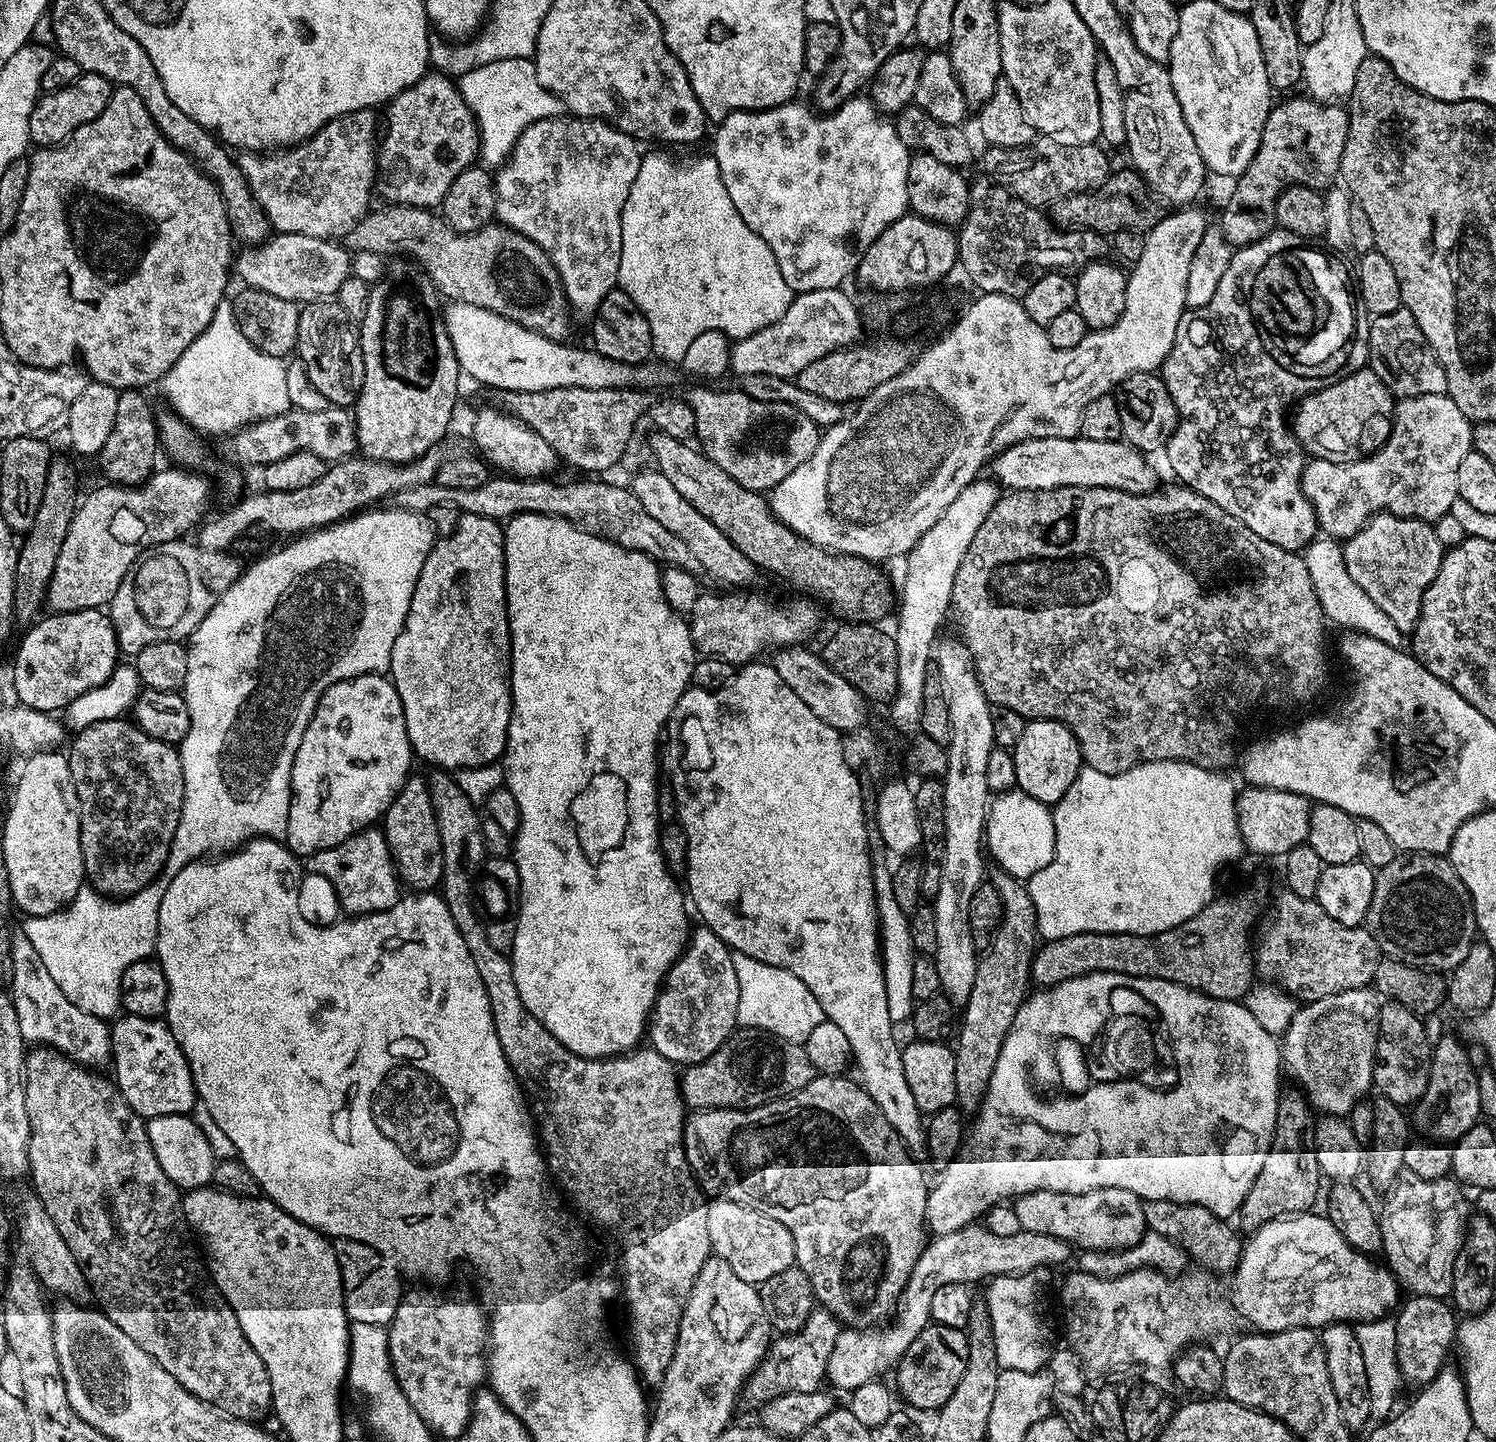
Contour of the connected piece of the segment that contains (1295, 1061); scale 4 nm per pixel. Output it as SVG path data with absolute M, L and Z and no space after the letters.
M1369 987L1339 991L1325 998L1301 1005L1291 1019L1291 1024L1282 1037L1281 1061L1285 1070L1301 1085L1301 1091L1309 1105L1319 1113L1331 1117L1345 1117L1359 1100L1373 1087L1373 1066L1376 1063L1376 1042L1381 999Z

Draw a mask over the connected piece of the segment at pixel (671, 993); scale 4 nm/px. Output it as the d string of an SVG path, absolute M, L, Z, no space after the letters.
M697 928L691 931L684 952L664 978L648 1027L650 1046L684 1068L705 1061L738 1026L740 986L731 949L709 928Z

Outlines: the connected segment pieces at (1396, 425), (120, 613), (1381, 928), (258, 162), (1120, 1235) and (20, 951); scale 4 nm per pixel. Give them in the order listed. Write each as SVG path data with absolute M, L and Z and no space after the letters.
M1422 394L1421 396L1406 396L1396 404L1396 412L1392 415L1392 429L1388 435L1388 440L1377 452L1371 456L1361 456L1359 460L1353 460L1350 464L1335 464L1329 460L1309 459L1304 466L1304 473L1300 475L1300 489L1304 491L1306 499L1312 503L1312 509L1316 515L1316 522L1319 531L1325 537L1331 538L1337 542L1349 540L1354 534L1358 534L1358 530L1362 530L1362 526L1368 523L1377 512L1389 512L1392 516L1408 516L1411 520L1427 520L1434 522L1438 518L1442 518L1447 512L1451 512L1454 502L1458 499L1458 465L1461 464L1462 458L1466 458L1468 452L1473 451L1472 447L1472 421L1466 418L1466 414L1462 414L1462 410L1458 410L1458 406L1454 406L1454 402L1447 394Z
M183 539L171 540L140 553L133 569L122 578L110 605L110 619L116 631L116 646L128 658L135 658L142 646L167 640L187 641L193 630L210 614L230 586L240 577L242 560L231 551L204 549Z
M1429 852L1397 854L1390 866L1378 869L1366 927L1372 933L1381 952L1388 949L1392 955L1413 960L1413 963L1434 964L1439 974L1451 973L1452 969L1458 966L1458 962L1466 958L1470 946L1478 940L1472 899L1462 878L1458 878L1458 870L1454 870L1447 855L1432 856Z
M363 108L357 112L347 112L345 116L334 118L326 126L322 126L312 135L309 140L304 140L300 144L294 144L290 148L283 150L273 150L270 152L244 152L239 157L238 163L254 198L258 202L260 209L266 214L269 225L277 233L289 232L290 234L312 235L314 238L329 239L336 238L345 230L357 224L364 216L368 215L372 200L372 183L376 180L376 168L378 169L378 132L376 136L376 115L377 113L370 108Z
M1099 1188L1086 1194L1058 1194L1050 1190L1038 1190L1017 1196L1014 1201L1023 1231L1050 1234L1054 1238L1062 1238L1077 1249L1090 1252L1114 1252L1137 1244L1146 1231L1143 1204L1140 1197L1121 1188Z
M22 930L12 934L12 974L10 995L14 1014L18 1014L18 1030L29 1045L43 1046L61 1056L67 1056L74 1064L82 1064L89 1070L108 1068L112 1058L112 1033L107 1019L86 1014L50 978L50 970L42 966L38 950L30 943L30 938Z

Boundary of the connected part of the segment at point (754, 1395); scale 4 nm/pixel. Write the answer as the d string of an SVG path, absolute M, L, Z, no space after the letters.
M817 1307L800 1329L773 1339L768 1346L767 1356L744 1383L743 1399L748 1399L755 1406L763 1406L782 1394L821 1391L828 1375L828 1359L841 1331L840 1321L824 1308Z

